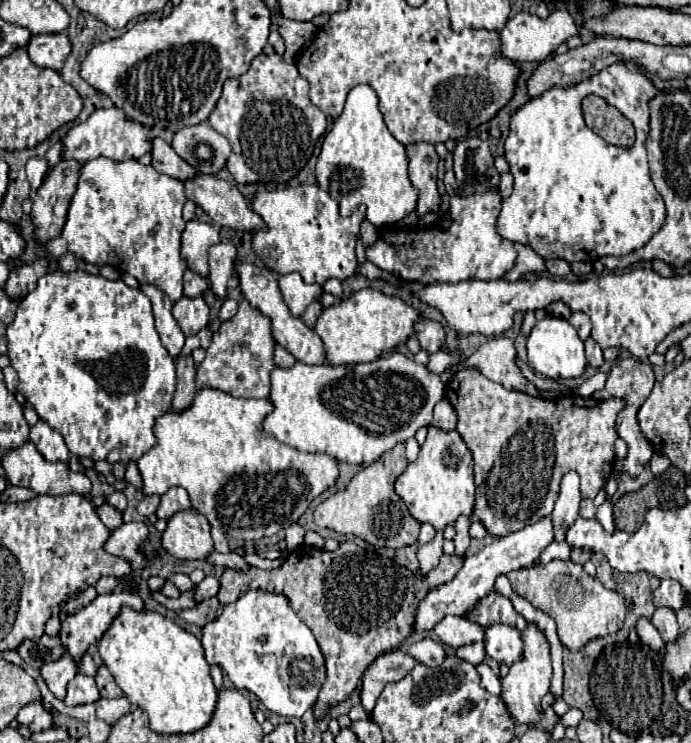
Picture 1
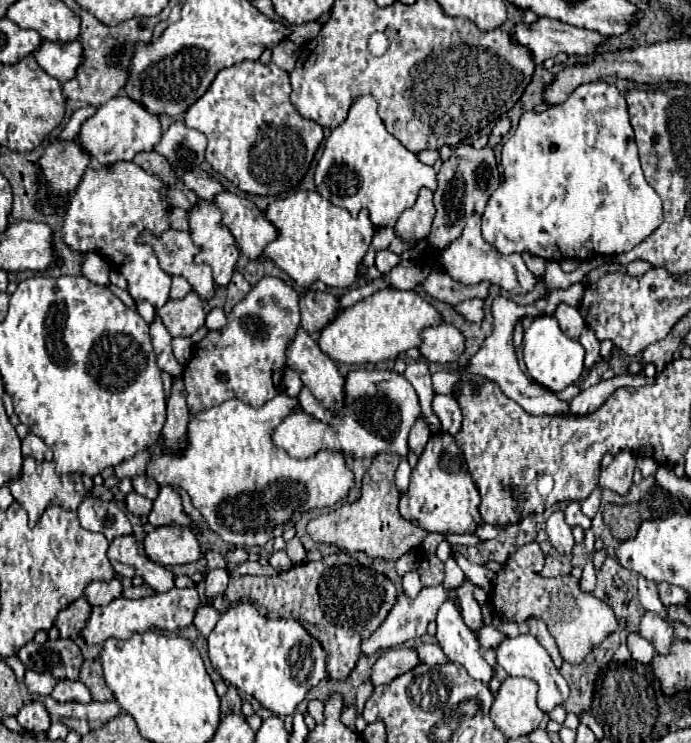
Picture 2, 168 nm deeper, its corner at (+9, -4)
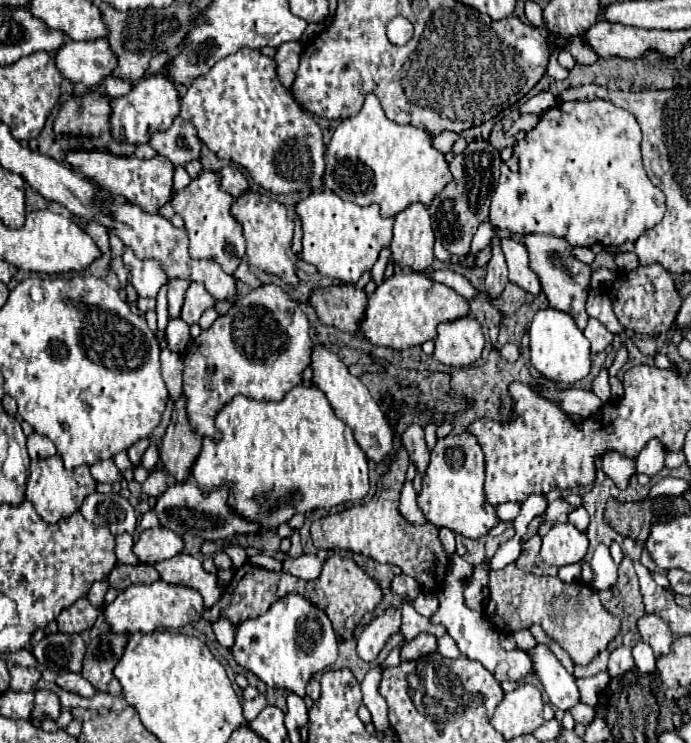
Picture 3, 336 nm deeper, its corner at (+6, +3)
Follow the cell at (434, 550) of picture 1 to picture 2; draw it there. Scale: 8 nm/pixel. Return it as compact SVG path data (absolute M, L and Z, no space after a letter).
M408 572L402 576L402 588L404 588L404 594L410 596L410 598L416 598L418 592L422 590L422 582L420 582L420 576L418 572Z

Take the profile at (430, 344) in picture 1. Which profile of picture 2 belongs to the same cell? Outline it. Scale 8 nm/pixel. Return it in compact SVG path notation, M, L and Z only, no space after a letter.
M452 324L430 326L422 332L420 354L428 362L450 364L464 352L464 342L466 342L464 334Z

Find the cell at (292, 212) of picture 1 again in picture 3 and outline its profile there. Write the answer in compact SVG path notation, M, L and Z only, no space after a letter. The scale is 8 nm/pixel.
M313 191L297 201L295 213L303 227L303 247L299 257L315 265L321 275L341 279L345 283L357 283L359 277L375 265L379 251L391 243L393 219L381 217L377 203L361 207L357 203L343 201L333 191Z

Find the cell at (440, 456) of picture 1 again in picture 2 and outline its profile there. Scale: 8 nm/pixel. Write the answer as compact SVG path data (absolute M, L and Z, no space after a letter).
M446 432L432 434L424 448L424 454L418 458L418 464L412 470L410 488L400 498L400 514L426 532L474 534L482 524L478 506L480 494L468 472L464 454L458 448L456 438Z

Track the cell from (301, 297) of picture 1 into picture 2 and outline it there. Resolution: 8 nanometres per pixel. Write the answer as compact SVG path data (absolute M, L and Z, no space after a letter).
M262 278L250 294L232 308L226 326L222 330L208 332L194 346L194 356L182 374L190 414L210 410L230 398L238 398L252 408L260 408L280 394L286 350L300 328L298 298L298 292L284 280Z

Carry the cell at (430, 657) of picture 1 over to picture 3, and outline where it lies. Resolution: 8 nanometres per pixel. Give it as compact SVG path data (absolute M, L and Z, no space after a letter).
M443 635L441 639L437 639L437 651L439 651L443 657L451 657L451 659L461 657L455 641L453 641L449 635Z

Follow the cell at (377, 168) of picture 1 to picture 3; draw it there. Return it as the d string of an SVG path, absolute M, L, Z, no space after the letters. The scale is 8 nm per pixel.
M373 93L365 97L365 103L355 117L349 117L339 123L339 127L335 129L327 145L325 163L327 163L325 167L327 189L337 193L343 201L353 201L357 205L379 203L383 217L395 217L409 203L415 203L415 201L429 205L433 197L451 181L447 161L439 151L433 149L431 137L423 129L417 129L413 125L399 125L399 123L389 121L381 109L379 99Z

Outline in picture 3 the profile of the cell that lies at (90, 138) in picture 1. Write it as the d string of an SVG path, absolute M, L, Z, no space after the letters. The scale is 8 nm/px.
M153 75L147 79L139 79L127 95L111 99L109 123L111 123L113 139L117 143L139 145L139 143L149 143L151 133L169 129L177 115L179 115L179 97L177 97L175 85L163 75Z

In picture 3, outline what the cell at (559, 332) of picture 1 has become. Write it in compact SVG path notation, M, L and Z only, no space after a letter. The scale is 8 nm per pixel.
M547 307L539 309L533 317L533 323L529 327L531 335L531 365L547 379L559 381L559 383L575 383L583 379L589 369L591 369L591 359L589 359L589 341L583 335L583 331L575 325L571 315Z

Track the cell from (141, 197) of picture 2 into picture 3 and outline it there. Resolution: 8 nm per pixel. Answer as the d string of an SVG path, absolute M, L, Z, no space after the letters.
M125 249L125 265L129 267L129 281L139 297L157 297L159 289L167 283L167 273L155 259L139 259L131 249Z

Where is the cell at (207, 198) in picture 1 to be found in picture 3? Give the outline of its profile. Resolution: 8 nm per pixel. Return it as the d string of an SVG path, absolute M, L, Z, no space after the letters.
M245 191L239 195L231 207L231 215L243 225L243 237L247 241L247 261L255 269L263 269L267 273L279 275L285 283L295 285L299 279L295 275L295 259L291 255L291 239L293 239L293 219L287 209L273 201L265 193Z

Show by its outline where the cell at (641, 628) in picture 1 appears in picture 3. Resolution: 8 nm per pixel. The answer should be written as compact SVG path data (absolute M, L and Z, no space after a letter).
M639 641L633 647L633 657L635 657L635 665L639 667L639 671L643 671L643 673L655 671L655 655L653 655L653 649L647 643Z

